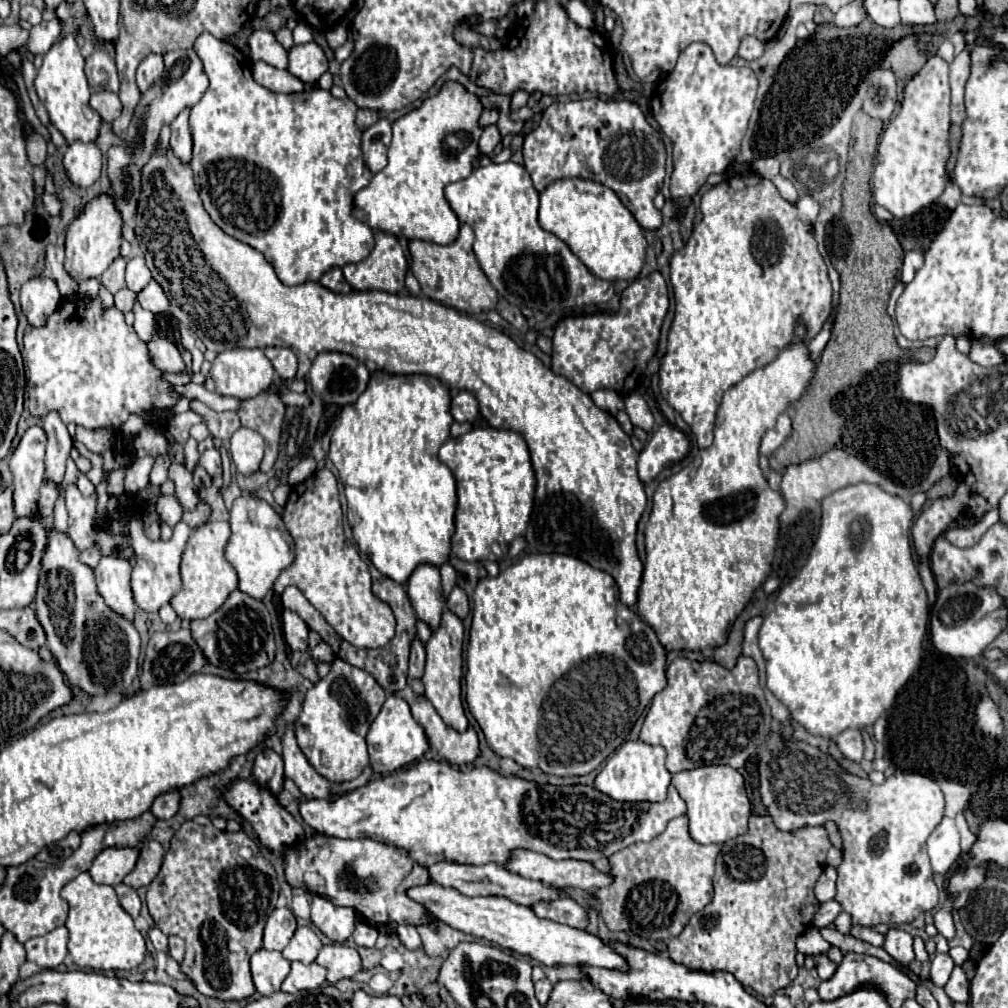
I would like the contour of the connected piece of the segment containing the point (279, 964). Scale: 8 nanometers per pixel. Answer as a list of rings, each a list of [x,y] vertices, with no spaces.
[[[261,948],[251,956],[251,974],[253,974],[257,992],[263,996],[269,996],[277,992],[283,980],[287,978],[289,960],[285,960],[281,952],[271,952]]]

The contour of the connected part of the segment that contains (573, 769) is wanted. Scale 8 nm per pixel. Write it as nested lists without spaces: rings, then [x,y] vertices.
[[[537,554],[527,556],[521,562],[509,566],[497,578],[481,578],[473,592],[473,624],[469,632],[467,648],[467,704],[475,720],[479,722],[485,740],[493,752],[499,756],[513,758],[523,768],[541,768],[545,774],[555,776],[585,776],[595,770],[605,758],[609,758],[625,740],[637,718],[643,714],[645,706],[653,700],[657,692],[667,686],[665,678],[665,652],[663,646],[649,624],[633,609],[620,602],[615,580],[603,572],[591,568],[587,562],[567,556],[567,554]]]

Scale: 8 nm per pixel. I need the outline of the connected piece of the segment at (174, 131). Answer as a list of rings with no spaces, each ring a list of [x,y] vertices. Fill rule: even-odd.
[[[183,110],[171,124],[171,152],[181,164],[189,164],[191,160],[191,132],[189,132],[189,110]]]

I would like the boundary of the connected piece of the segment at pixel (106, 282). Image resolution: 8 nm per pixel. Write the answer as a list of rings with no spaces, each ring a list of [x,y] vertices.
[[[117,258],[99,278],[101,286],[105,286],[111,294],[117,294],[119,290],[125,288],[125,264],[127,262],[123,258]]]

